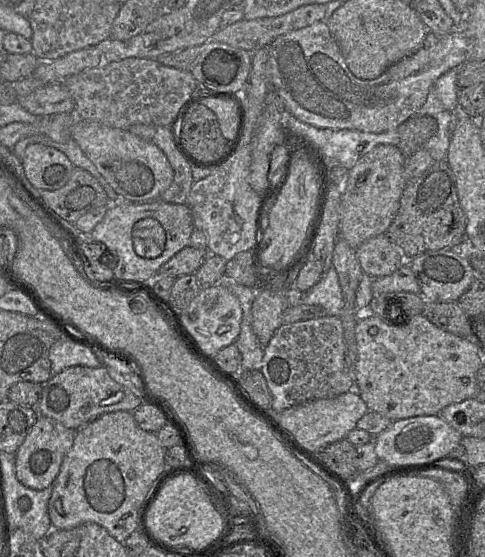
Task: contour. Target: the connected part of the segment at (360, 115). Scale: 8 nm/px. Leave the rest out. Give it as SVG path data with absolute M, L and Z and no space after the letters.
M317 21L278 36L268 46L270 90L277 92L288 114L317 128L372 133L395 129L423 106L441 75L468 60L469 40L463 28L439 37L433 46L423 46L379 77L366 80L350 71L327 24Z

